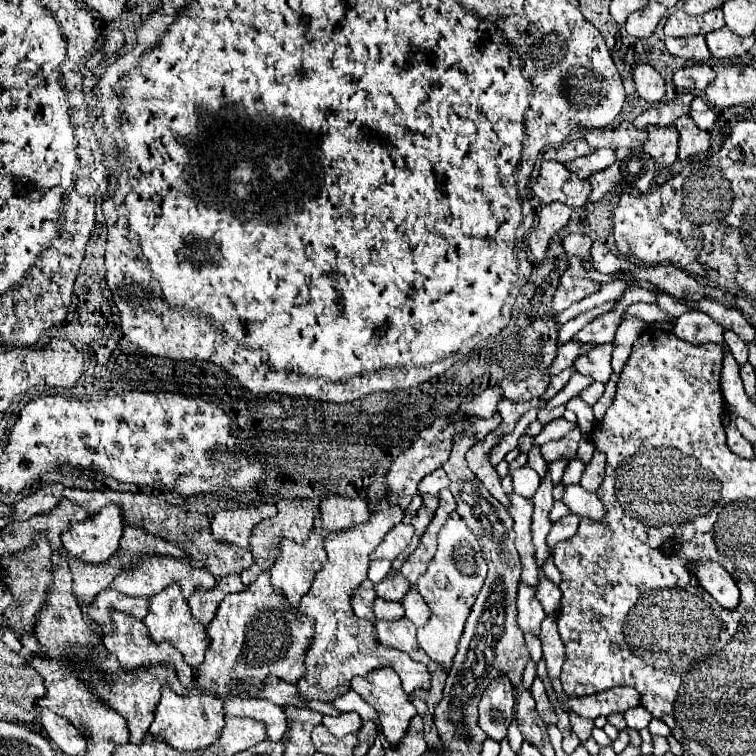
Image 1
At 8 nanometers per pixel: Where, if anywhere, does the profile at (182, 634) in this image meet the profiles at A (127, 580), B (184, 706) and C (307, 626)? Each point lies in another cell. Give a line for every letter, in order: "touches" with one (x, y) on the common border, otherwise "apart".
A: touches (168, 586)
B: apart
C: touches (207, 647)

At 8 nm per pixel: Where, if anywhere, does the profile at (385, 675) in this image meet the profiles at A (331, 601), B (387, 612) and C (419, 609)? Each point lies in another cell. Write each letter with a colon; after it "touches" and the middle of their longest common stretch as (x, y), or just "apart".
A: touches (379, 667)
B: apart
C: apart

